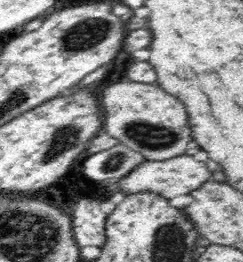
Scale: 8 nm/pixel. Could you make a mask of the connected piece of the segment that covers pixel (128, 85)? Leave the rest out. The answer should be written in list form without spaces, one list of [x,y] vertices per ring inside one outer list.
[[[128,79],[107,85],[98,95],[102,110],[102,130],[128,148],[141,153],[145,160],[160,161],[184,155],[193,146],[192,129],[184,104],[155,83]]]

